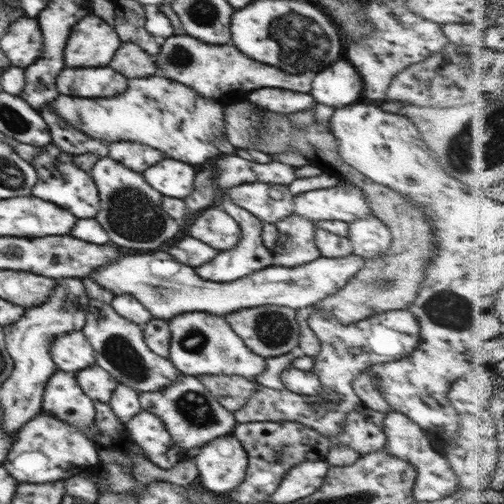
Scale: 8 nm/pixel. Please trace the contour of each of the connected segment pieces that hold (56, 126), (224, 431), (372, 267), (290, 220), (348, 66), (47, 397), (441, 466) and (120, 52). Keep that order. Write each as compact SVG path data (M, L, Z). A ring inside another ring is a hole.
M44 108L40 112L40 116L44 118L51 130L51 143L62 152L72 155L98 154L102 157L106 157L109 153L108 142L96 140L83 132L78 132L77 128L74 130L74 128L62 124L52 108Z
M181 373L181 377L160 391L140 393L142 411L150 412L160 418L166 431L185 452L198 448L214 439L233 434L236 426L235 416L222 407L198 377Z
M359 173L356 186L367 192L371 211L384 224L389 226L392 234L392 244L384 254L366 260L366 264L338 292L319 300L316 304L297 309L299 324L299 347L305 355L315 357L321 351L321 342L315 332L309 327L308 319L318 310L332 312L340 324L354 324L358 320L370 318L388 310L404 310L416 298L424 280L425 268L434 252L432 228L424 220L424 207L414 205L414 202L400 195L395 190L381 184L370 184L370 179Z
M292 214L275 222L275 226L278 239L271 253L278 266L292 268L321 257L315 245L314 221Z
M340 60L314 78L310 94L320 104L344 108L362 96L362 77L351 62Z
M57 370L48 379L41 411L50 413L86 433L90 433L94 425L94 404L80 388L74 373Z
M391 411L384 418L384 433L386 442L383 450L392 457L399 457L416 467L417 477L413 486L413 497L416 501L432 502L450 496L458 490L458 477L450 467L444 453L434 447L431 440L425 436L420 426L400 412Z
M132 42L121 43L108 66L130 79L159 74L154 65L154 56L148 55L143 48Z

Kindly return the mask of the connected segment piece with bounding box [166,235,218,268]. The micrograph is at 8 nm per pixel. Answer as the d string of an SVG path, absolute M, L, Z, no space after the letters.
M192 235L182 238L182 240L170 246L166 252L170 253L178 262L187 264L192 268L210 262L218 254L215 248L208 246Z

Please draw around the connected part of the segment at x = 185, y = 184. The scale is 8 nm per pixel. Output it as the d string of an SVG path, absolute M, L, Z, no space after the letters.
M172 158L157 162L142 173L148 184L163 196L180 200L190 196L194 186L194 176L196 176L194 166L188 166Z

